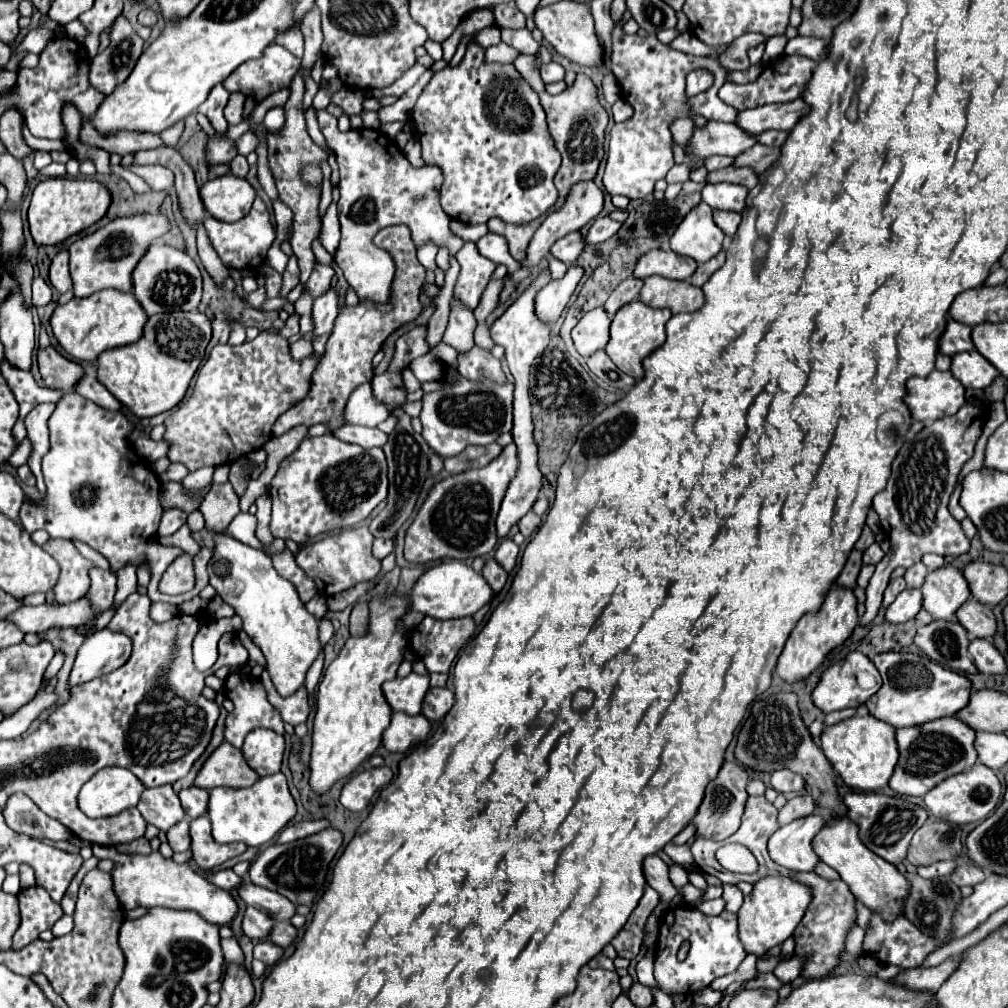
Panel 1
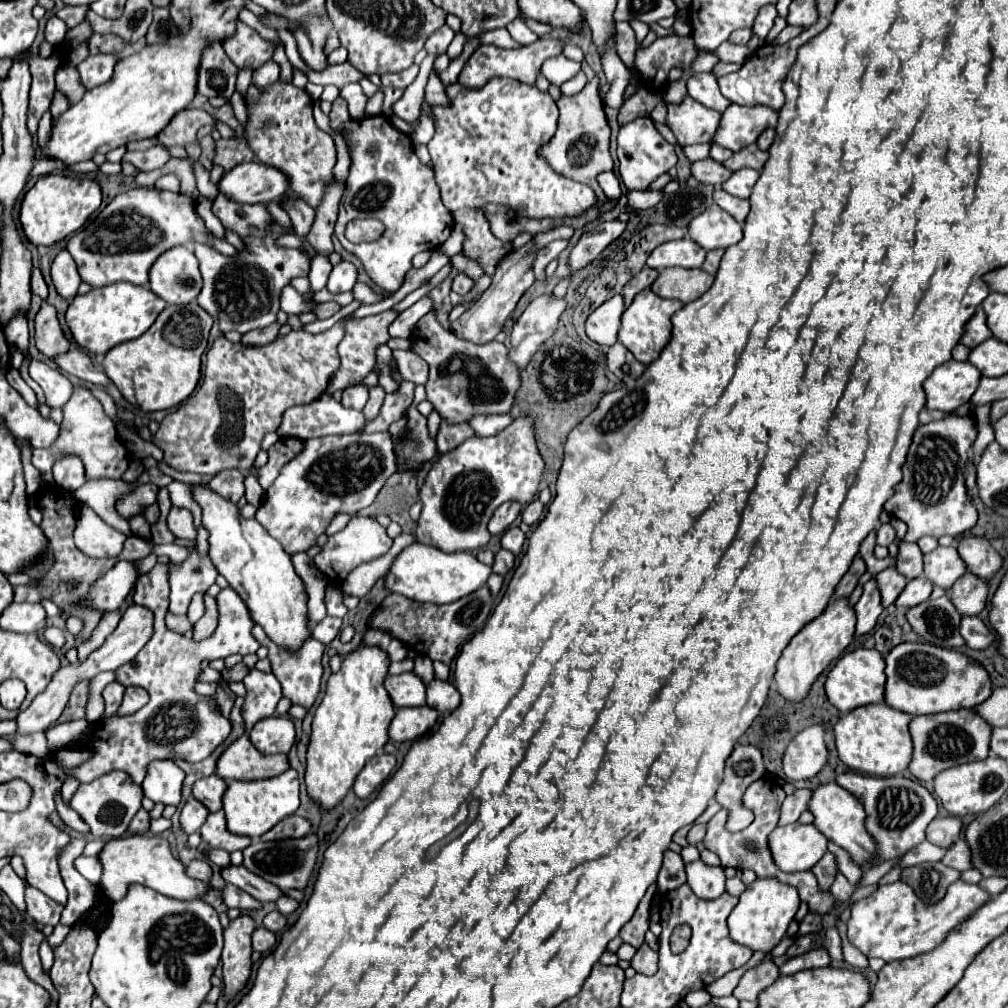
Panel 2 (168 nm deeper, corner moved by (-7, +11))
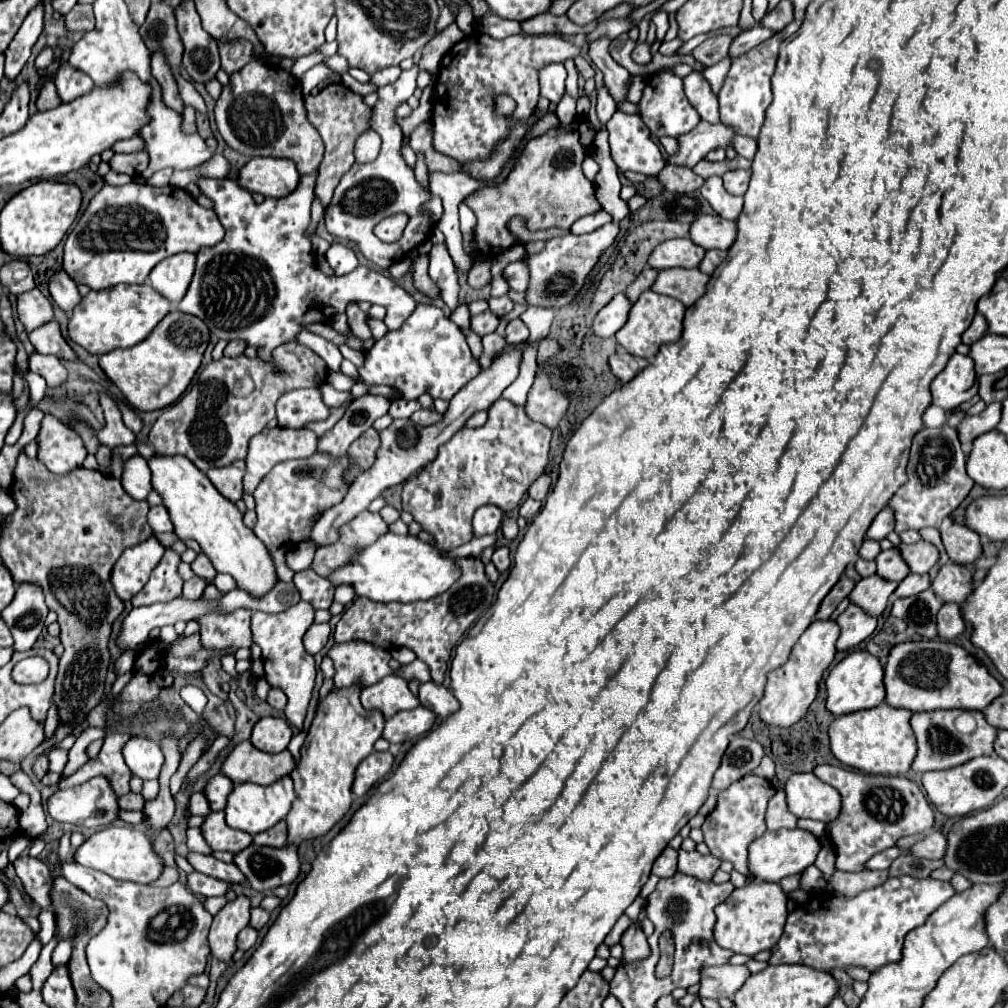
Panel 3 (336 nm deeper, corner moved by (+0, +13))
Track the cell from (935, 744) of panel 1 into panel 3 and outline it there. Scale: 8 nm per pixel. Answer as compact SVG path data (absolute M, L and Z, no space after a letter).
M950 709L950 711L928 711L928 713L914 713L912 715L912 729L916 733L918 741L918 755L914 759L912 769L916 773L926 773L934 769L950 769L956 765L962 765L974 757L980 755L994 755L994 739L998 735L996 727L990 727L990 723L984 719L982 711L972 711L972 717L976 719L976 731L970 735L962 735L954 727L954 719L962 711Z

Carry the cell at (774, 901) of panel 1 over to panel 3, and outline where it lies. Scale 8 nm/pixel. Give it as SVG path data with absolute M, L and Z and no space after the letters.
M750 881L740 889L734 889L732 895L716 907L716 925L714 925L714 941L732 953L742 955L756 955L760 951L772 949L784 929L786 923L786 903L788 897L776 883L766 881Z

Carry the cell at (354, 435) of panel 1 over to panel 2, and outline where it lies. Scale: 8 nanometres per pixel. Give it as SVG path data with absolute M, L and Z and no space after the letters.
M321 395L319 399L315 399L309 405L297 405L297 407L289 407L283 415L283 421L277 429L279 437L295 437L295 439L313 439L313 437L325 437L325 435L345 435L345 433L359 433L363 431L363 427L367 425L365 415L361 411L355 409L345 409L341 403L337 403L331 395Z

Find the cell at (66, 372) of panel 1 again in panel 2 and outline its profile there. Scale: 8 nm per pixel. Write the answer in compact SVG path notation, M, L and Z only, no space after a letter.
M47 303L41 305L41 311L35 317L35 343L37 343L37 349L53 361L57 355L67 353L71 349L69 341L65 339L59 327L55 307Z

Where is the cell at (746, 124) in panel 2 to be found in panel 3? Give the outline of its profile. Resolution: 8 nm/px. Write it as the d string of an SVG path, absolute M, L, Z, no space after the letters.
M700 121L694 127L694 131L678 137L678 151L674 155L668 155L666 163L692 169L698 161L702 161L706 157L708 151L712 151L716 147L726 147L728 159L734 159L736 153L730 147L730 139L734 135L736 133L730 127L724 127L722 123L710 125L710 123Z

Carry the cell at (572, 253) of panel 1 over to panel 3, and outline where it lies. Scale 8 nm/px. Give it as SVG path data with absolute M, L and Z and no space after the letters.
M520 261L506 265L502 271L502 277L508 281L512 291L526 291L528 287L528 269Z

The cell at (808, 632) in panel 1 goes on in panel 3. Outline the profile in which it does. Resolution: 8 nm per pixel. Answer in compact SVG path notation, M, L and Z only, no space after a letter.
M832 619L814 621L802 633L802 637L798 639L798 643L794 645L794 649L790 653L790 659L780 669L776 669L776 671L772 671L768 675L764 697L758 701L758 715L760 715L760 719L766 725L792 727L794 723L798 723L806 715L810 703L816 699L818 683L822 679L822 673L834 661L838 635L840 635L838 625Z

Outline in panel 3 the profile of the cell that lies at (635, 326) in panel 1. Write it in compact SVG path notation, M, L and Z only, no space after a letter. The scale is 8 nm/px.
M644 291L640 299L632 305L630 317L626 325L616 333L616 341L620 343L622 349L626 349L630 355L644 357L652 361L664 343L676 343L682 337L682 319L684 319L686 307L672 297L658 295L654 291Z

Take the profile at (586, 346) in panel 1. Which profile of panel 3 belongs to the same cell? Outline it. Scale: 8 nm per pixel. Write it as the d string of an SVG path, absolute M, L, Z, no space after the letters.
M618 293L594 319L592 331L598 337L612 337L618 329L624 327L628 321L628 313L632 309L632 303L624 293Z

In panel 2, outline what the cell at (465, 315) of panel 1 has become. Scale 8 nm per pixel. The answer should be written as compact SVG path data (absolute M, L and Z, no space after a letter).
M457 273L455 277L453 277L453 285L451 285L451 289L455 291L455 293L459 293L459 295L467 295L471 289L473 289L473 281L467 277L467 275L461 275L461 273Z

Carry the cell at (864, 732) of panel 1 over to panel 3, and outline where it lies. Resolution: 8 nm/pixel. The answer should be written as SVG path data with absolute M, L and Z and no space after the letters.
M882 703L874 709L864 709L836 717L830 725L830 747L836 759L862 773L876 775L904 775L916 755L916 739L910 727L912 713L906 709L890 707Z

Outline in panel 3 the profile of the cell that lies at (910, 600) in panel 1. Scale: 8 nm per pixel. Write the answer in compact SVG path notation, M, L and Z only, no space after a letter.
M910 573L906 579L902 579L898 583L898 589L894 593L896 593L896 597L910 597L910 595L918 595L920 591L926 591L928 587L930 587L930 577L928 575Z

